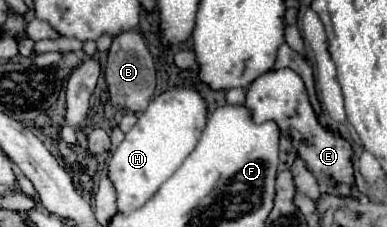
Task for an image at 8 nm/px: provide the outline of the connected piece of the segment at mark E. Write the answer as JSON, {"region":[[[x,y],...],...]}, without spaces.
{"region":[[[279,69],[279,71],[269,71],[261,77],[257,77],[247,91],[247,101],[245,105],[253,111],[255,115],[255,123],[263,123],[267,119],[277,121],[277,125],[281,127],[283,133],[289,133],[293,139],[293,145],[299,151],[299,157],[307,163],[307,167],[315,173],[317,181],[327,181],[329,189],[327,193],[335,193],[335,183],[347,183],[347,185],[355,185],[353,183],[353,169],[351,169],[351,145],[341,139],[337,133],[325,131],[319,121],[315,111],[311,109],[303,79],[291,71],[291,69]]]}

